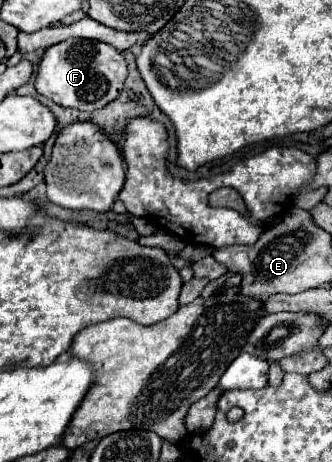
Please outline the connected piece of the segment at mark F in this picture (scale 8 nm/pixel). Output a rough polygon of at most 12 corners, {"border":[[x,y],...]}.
{"border":[[65,40],[47,48],[35,88],[93,112],[123,92],[113,46]]}

